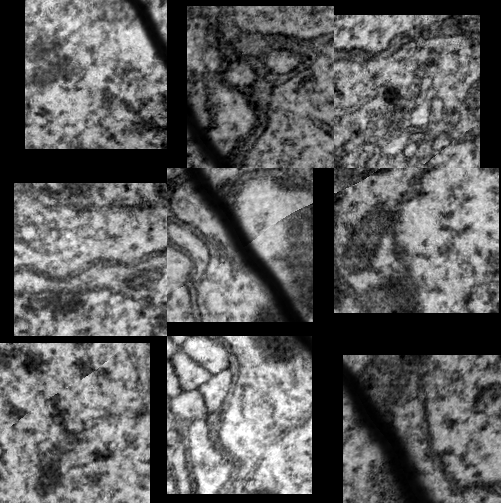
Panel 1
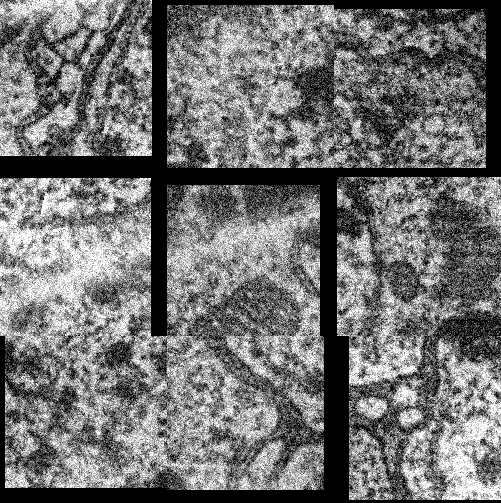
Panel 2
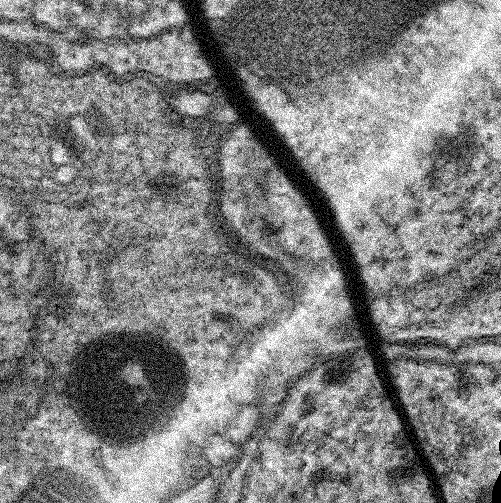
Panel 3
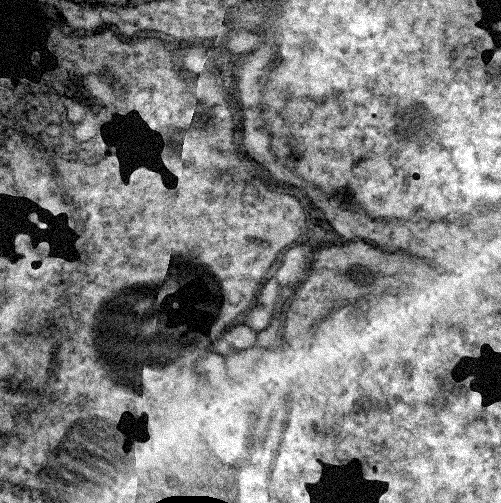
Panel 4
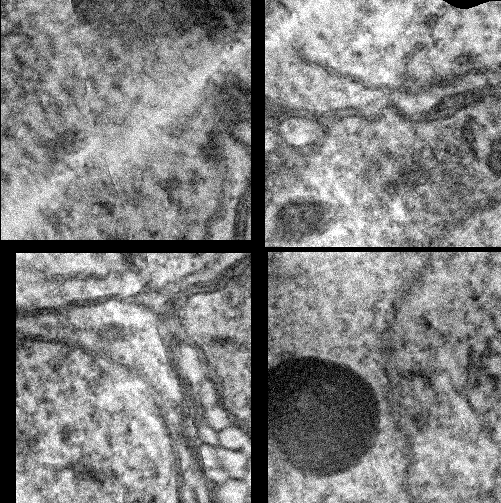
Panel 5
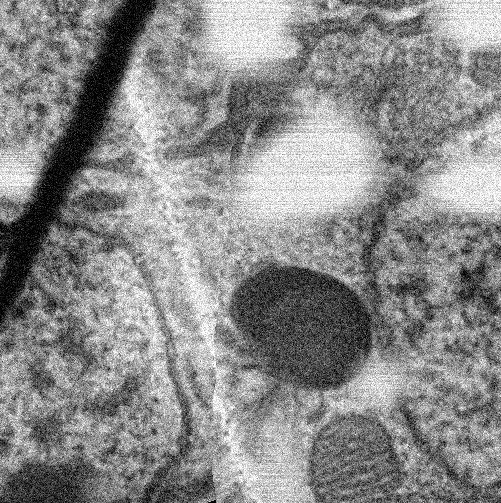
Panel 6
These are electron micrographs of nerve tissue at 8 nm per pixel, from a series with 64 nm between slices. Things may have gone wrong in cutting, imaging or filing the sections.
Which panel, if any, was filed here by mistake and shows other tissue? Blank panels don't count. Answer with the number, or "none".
none

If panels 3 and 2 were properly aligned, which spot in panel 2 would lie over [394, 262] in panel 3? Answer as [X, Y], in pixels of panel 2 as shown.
[91, 195]

